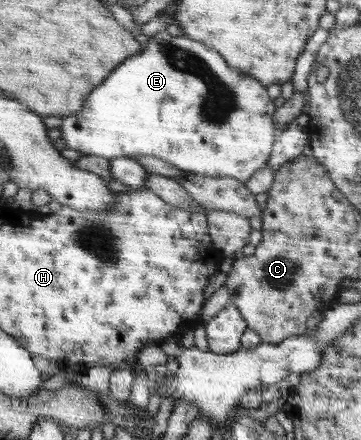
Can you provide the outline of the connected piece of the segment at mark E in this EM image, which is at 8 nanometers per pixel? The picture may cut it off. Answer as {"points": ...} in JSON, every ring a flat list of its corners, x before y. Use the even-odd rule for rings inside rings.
{"points":[[167,30,154,34,149,38,148,44,142,51,127,58,125,63,121,63,121,67,117,67,117,71,113,71,113,75,109,79,105,79,105,83,101,87,97,87,97,91,93,91,93,95,89,95,89,103,87,103,87,113,83,109,83,113,64,117,60,125,61,139,65,141,65,145,69,149,75,149,84,154,98,155,107,159,120,157,133,157,139,155,154,155,159,159,172,163,175,167,183,171,193,172,211,177,234,177,247,183,256,171,265,167,271,147,273,147,273,135,275,135,274,124,275,105,267,95,267,89,260,80,253,76,245,75,245,72,229,67,228,62,221,57,215,49,207,47,201,40,191,39,188,36,173,37]]}

